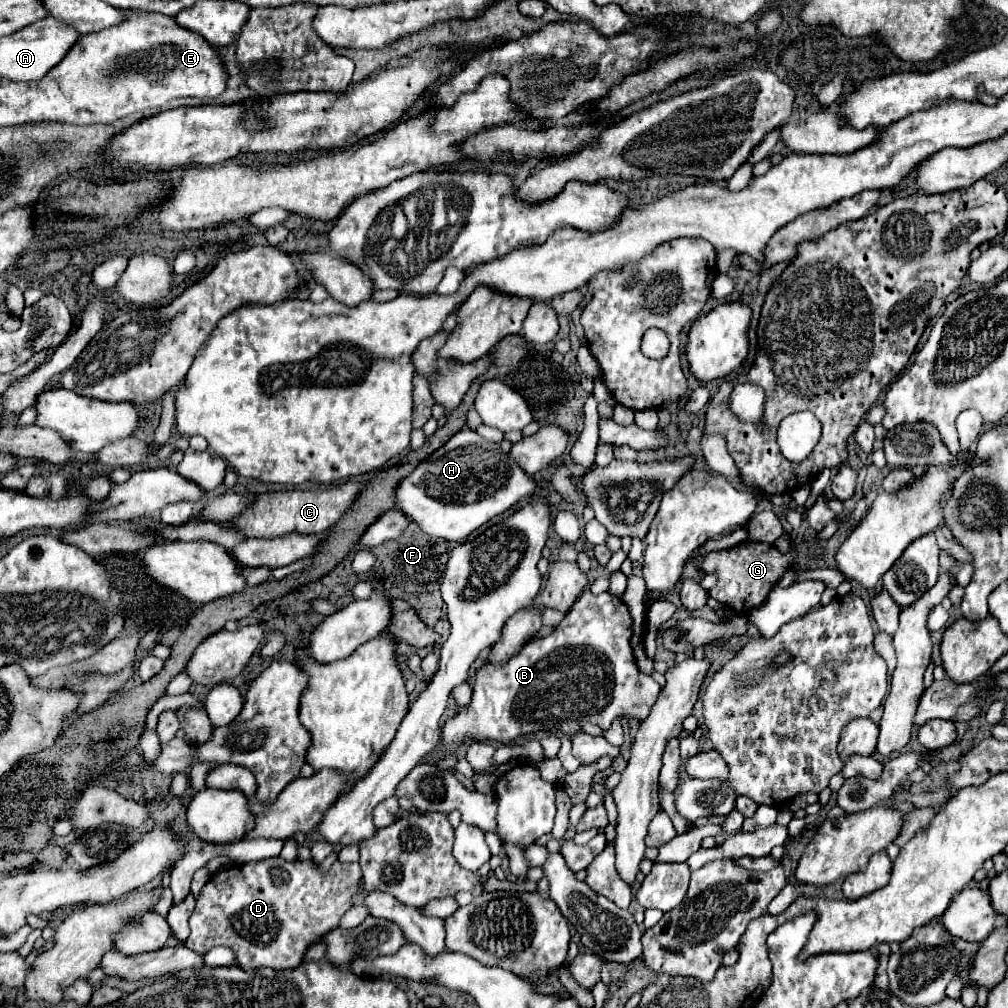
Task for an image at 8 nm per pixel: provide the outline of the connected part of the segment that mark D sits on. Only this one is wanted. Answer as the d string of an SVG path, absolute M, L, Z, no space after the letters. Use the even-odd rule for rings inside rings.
M281 857L263 859L257 863L241 863L215 873L199 893L195 911L189 919L191 935L185 947L205 955L209 949L223 945L233 949L235 961L241 969L295 969L301 963L307 947L319 937L339 927L341 915L353 907L353 897L361 893L361 869L359 863L339 863L335 861L327 875L315 871L313 861L285 861Z

